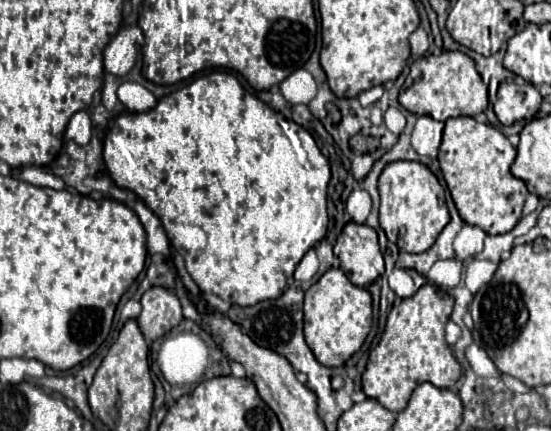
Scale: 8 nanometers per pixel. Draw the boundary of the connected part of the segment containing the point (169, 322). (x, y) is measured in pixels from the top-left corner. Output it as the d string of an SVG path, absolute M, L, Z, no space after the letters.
M153 286L143 294L137 324L149 344L161 338L171 328L175 328L181 320L181 302L175 292L161 286Z

